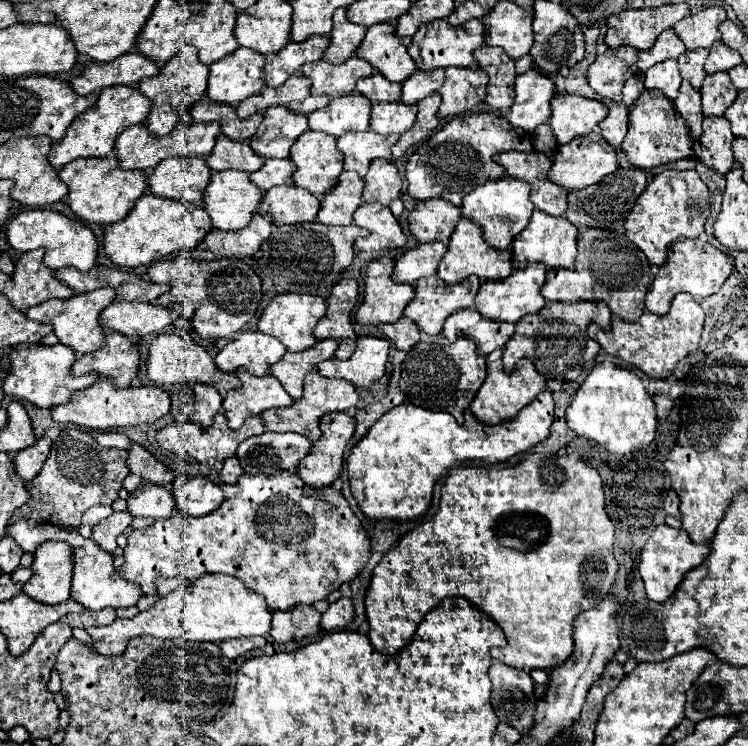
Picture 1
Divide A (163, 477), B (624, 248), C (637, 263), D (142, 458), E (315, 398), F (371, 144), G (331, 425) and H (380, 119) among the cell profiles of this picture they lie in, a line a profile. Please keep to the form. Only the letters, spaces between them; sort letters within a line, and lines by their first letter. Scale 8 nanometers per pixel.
A D
B C
E
F
G
H

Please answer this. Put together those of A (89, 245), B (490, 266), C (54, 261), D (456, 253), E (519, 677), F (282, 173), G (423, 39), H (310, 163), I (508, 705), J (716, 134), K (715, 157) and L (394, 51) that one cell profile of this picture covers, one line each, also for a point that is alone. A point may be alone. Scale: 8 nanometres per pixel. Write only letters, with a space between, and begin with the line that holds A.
A C
B D
E I
F
G
H
J K
L

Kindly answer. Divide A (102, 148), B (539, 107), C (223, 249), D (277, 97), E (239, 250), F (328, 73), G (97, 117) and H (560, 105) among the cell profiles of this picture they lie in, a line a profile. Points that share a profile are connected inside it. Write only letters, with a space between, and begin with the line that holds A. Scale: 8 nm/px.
A G
B
C E
D
F
H

